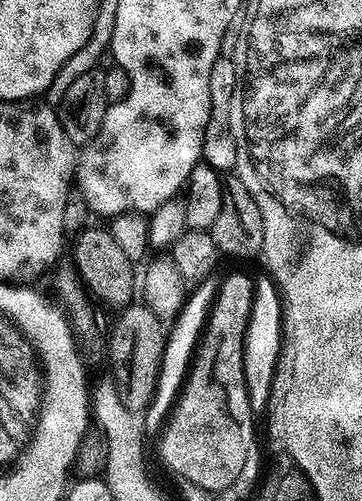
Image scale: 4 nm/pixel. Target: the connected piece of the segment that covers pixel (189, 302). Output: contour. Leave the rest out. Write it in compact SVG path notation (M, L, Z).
M212 273L204 280L199 281L195 285L196 290L193 293L191 291L185 299L183 310L179 312L176 319L171 323L166 350L163 351L155 398L142 416L145 433L152 434L152 432L159 433L161 431L166 417L183 389L184 381L187 379L188 370L191 367L195 350L199 345L204 325L207 324L208 314L211 311L212 302L215 300L216 289L219 288L220 281L221 277L217 273Z

